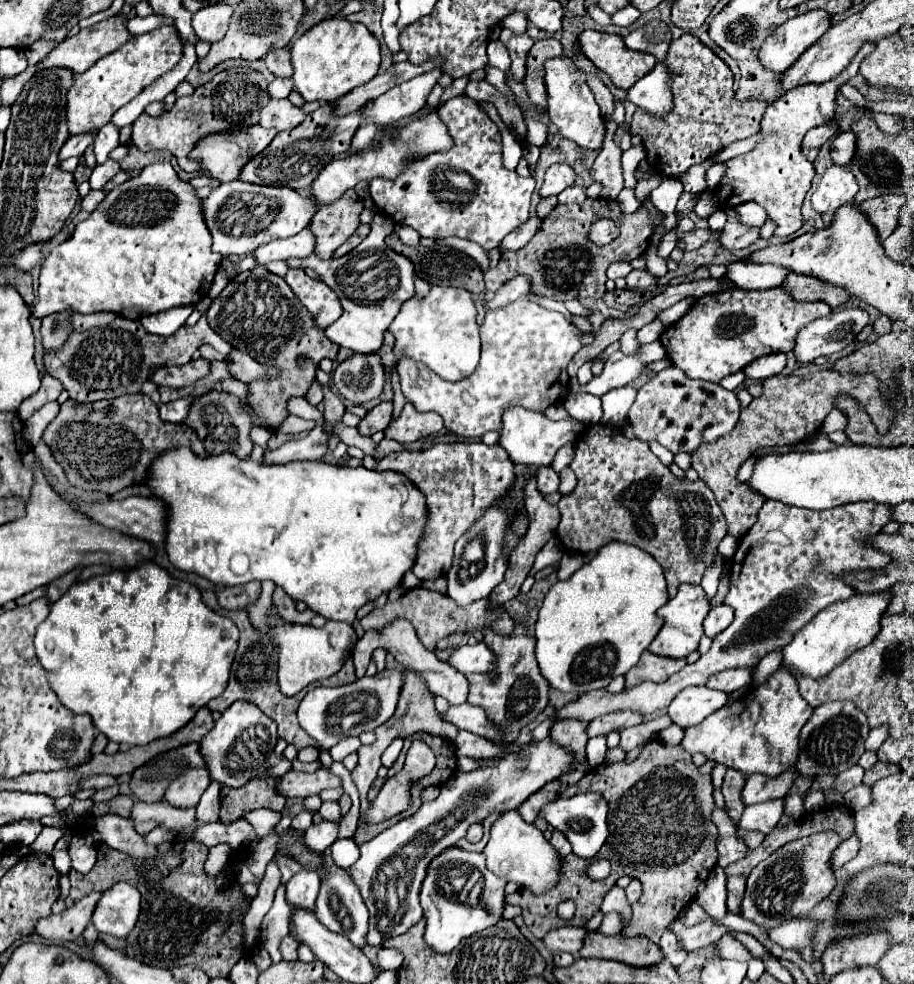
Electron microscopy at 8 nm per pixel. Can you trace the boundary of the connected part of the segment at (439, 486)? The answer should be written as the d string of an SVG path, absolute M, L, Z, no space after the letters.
M437 443L425 451L389 453L377 463L379 471L399 471L413 481L427 497L429 525L419 545L419 555L413 567L417 579L437 579L447 575L453 561L453 547L479 517L495 503L507 499L515 483L515 465L501 445L471 443Z

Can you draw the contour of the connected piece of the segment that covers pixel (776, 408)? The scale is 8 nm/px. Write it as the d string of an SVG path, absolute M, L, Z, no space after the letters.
M819 369L809 375L779 373L765 379L763 387L765 387L763 395L753 399L741 411L739 423L735 425L735 431L731 431L731 435L725 435L715 443L707 443L699 447L699 451L691 455L693 469L715 493L717 503L727 519L729 535L733 537L743 537L751 529L751 525L757 521L757 513L761 505L765 503L763 495L753 491L745 481L737 481L739 467L757 449L777 447L777 445L795 445L813 437L821 429L823 419L837 405L839 397L851 397L857 403L861 403L881 433L889 431L891 423L897 417L893 403L883 399L883 393L879 391L879 379L875 373L859 375L859 373L839 373L833 369Z

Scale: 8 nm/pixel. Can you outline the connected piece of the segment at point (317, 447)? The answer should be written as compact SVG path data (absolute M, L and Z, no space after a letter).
M315 427L305 439L293 439L275 451L265 451L263 463L291 463L291 461L319 461L327 453L327 437L321 427Z

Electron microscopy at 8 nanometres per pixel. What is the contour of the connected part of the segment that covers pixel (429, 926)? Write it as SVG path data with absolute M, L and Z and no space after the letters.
M481 861L477 869L483 873L481 905L467 905L467 903L445 899L441 895L441 891L437 891L437 881L429 877L431 873L427 869L427 877L421 885L421 907L423 907L423 913L425 913L425 941L435 953L451 953L461 943L461 939L471 937L473 933L479 933L479 931L495 925L501 919L503 899L505 899L505 895L503 895L505 881L499 879L497 875L489 873L487 867L485 867L485 861Z

